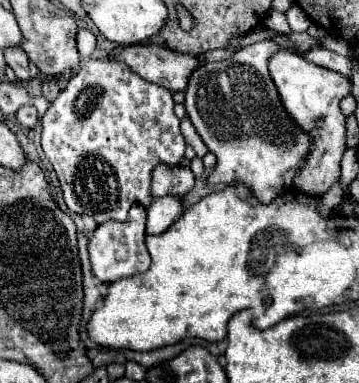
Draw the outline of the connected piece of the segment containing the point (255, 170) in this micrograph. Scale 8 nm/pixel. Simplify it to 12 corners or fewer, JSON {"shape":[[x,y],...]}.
{"shape":[[273,41],[205,63],[187,117],[263,203],[309,149],[267,71]]}

